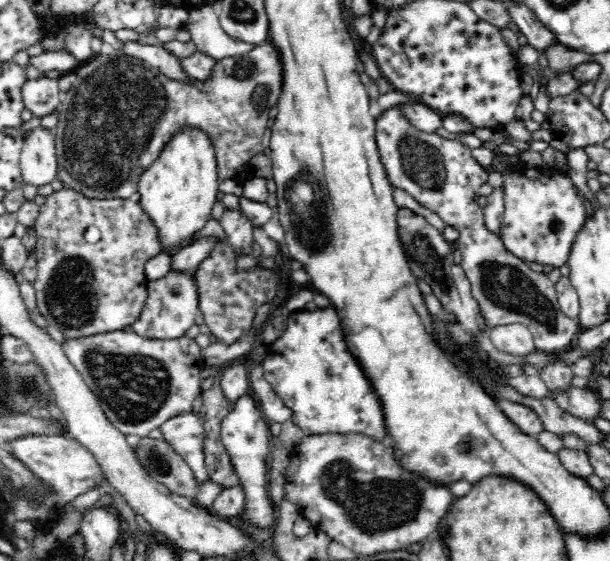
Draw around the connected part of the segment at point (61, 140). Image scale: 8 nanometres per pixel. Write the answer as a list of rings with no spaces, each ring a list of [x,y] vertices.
[[[267,40],[263,44],[257,45],[253,50],[247,53],[240,53],[237,55],[232,55],[231,57],[226,57],[223,59],[216,59],[214,61],[213,67],[211,68],[209,77],[203,79],[189,78],[189,81],[169,79],[165,76],[158,67],[150,66],[149,63],[143,60],[137,59],[135,56],[119,56],[117,54],[99,54],[99,57],[95,61],[91,61],[89,65],[81,67],[77,71],[77,81],[73,83],[73,87],[67,91],[67,95],[62,97],[62,93],[59,95],[60,100],[56,109],[58,110],[58,122],[55,128],[55,138],[56,138],[56,150],[58,157],[58,172],[56,179],[59,179],[64,187],[71,188],[73,191],[79,191],[83,193],[88,199],[99,199],[99,200],[129,200],[130,197],[137,193],[138,181],[140,180],[141,174],[148,168],[151,167],[152,163],[155,163],[156,157],[159,155],[160,151],[163,151],[165,144],[171,140],[173,134],[176,134],[185,124],[187,126],[194,126],[199,128],[206,135],[209,135],[211,142],[214,146],[214,154],[217,156],[218,162],[218,178],[219,181],[239,181],[239,183],[244,184],[247,179],[250,179],[251,159],[255,155],[263,154],[263,148],[266,145],[268,137],[268,123],[267,114],[271,113],[272,109],[275,109],[275,105],[278,102],[279,94],[282,89],[282,62],[281,54],[275,44],[271,40]]]

